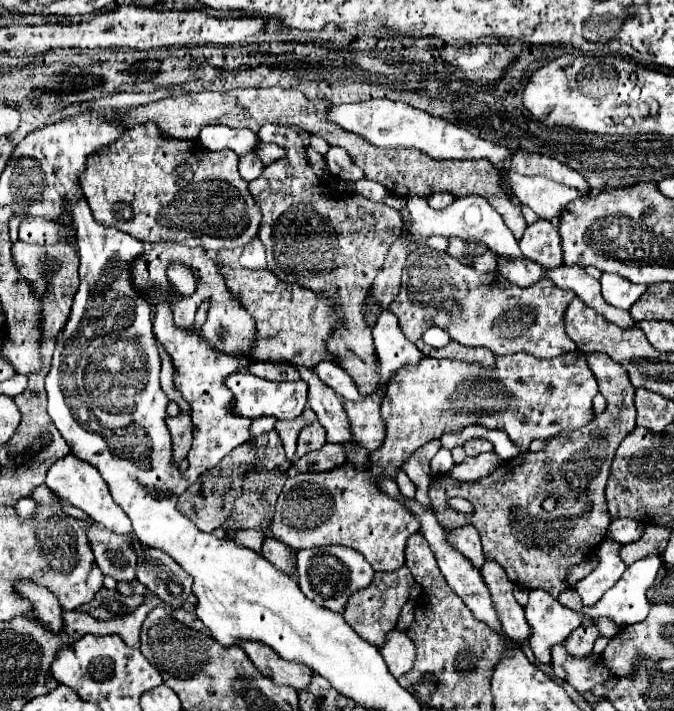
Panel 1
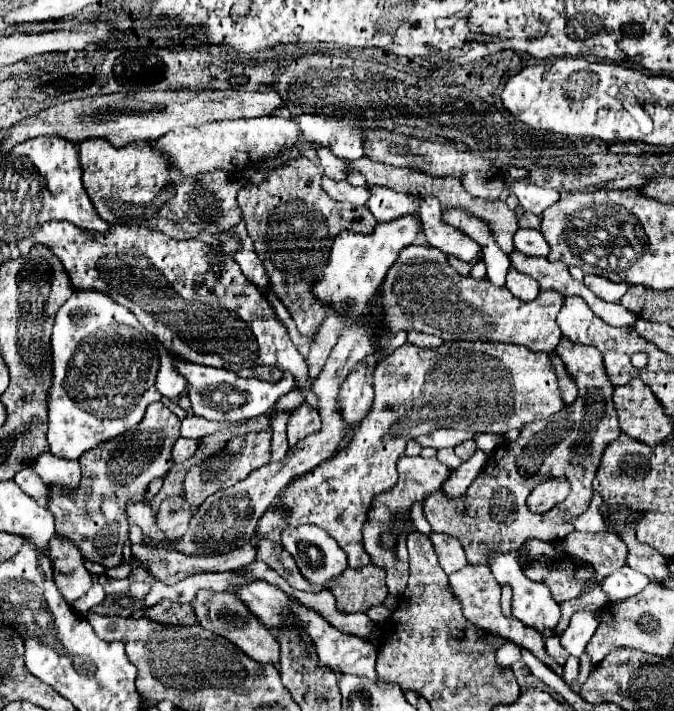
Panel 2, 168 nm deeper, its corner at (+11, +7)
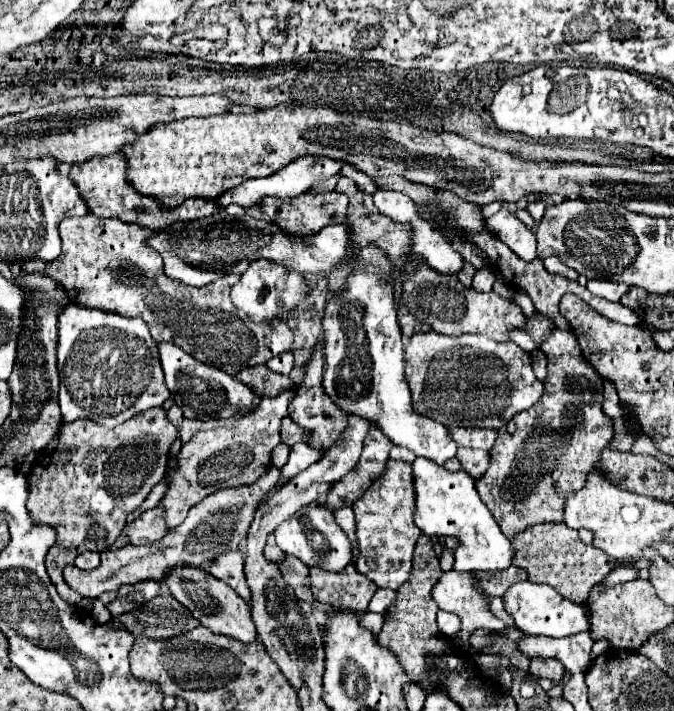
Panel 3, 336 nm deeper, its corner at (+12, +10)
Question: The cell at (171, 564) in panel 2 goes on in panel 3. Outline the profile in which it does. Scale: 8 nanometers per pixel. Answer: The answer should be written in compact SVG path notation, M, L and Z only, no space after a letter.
M267 544L264 548L263 553L268 561L274 563L281 562L285 558L285 553L282 550L280 550L280 548L276 544Z

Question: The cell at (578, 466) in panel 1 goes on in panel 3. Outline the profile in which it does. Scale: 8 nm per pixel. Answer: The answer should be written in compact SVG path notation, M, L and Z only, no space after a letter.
M556 330L540 350L546 352L548 358L548 376L544 380L546 392L540 398L540 404L534 404L528 412L520 412L520 416L516 416L514 434L508 434L506 428L498 430L496 444L490 452L490 466L486 474L476 480L476 490L480 492L482 502L488 506L508 540L514 540L534 524L564 522L566 498L584 488L588 474L594 470L596 460L600 460L600 452L614 438L612 420L602 410L604 380L584 358L576 336L572 336L570 330Z

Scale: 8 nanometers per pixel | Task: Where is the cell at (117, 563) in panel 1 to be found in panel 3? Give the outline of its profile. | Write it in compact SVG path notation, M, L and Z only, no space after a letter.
M150 408L146 412L132 416L130 420L112 430L92 424L92 420L76 420L72 424L66 424L52 438L52 444L48 444L44 452L36 454L36 460L32 462L32 470L28 476L30 484L28 510L42 524L52 524L56 528L56 544L50 548L46 556L46 568L58 594L68 604L78 606L82 602L82 596L76 594L72 588L62 588L64 586L62 568L74 562L74 558L82 552L90 550L104 552L116 542L116 538L122 534L126 526L126 516L132 510L136 510L146 500L152 486L164 478L168 464L168 450L176 438L178 438L176 426L166 418L166 410Z

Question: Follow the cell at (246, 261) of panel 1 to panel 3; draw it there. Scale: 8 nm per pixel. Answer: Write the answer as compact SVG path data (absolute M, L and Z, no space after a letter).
M254 260L248 264L238 284L232 286L232 302L240 310L244 310L248 316L252 316L252 320L256 322L262 322L272 316L286 320L288 314L294 310L294 306L300 300L304 300L306 290L308 286L306 286L304 276L290 270L286 264L276 264L272 260Z

